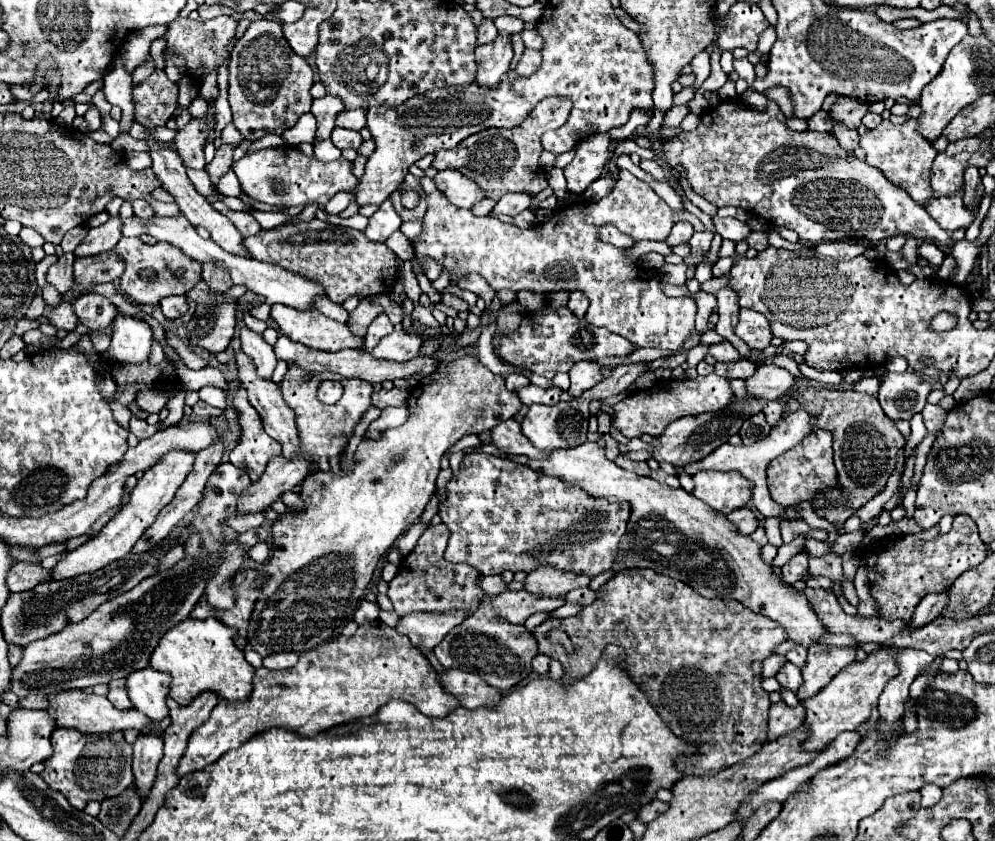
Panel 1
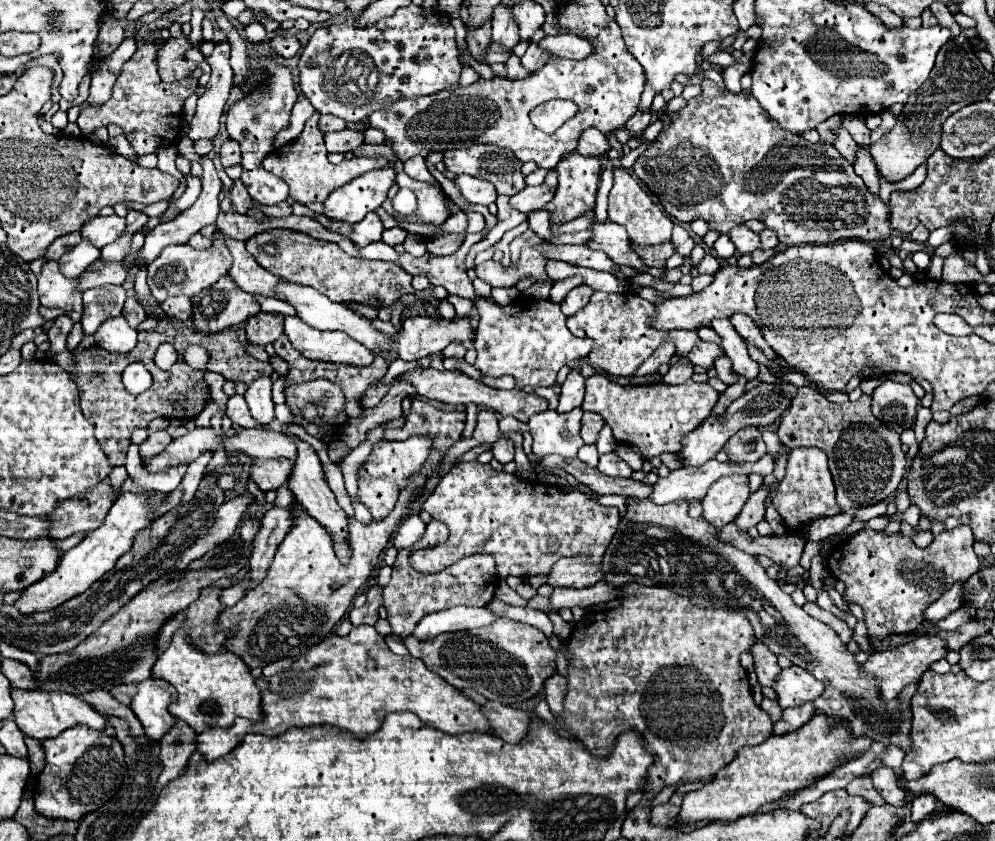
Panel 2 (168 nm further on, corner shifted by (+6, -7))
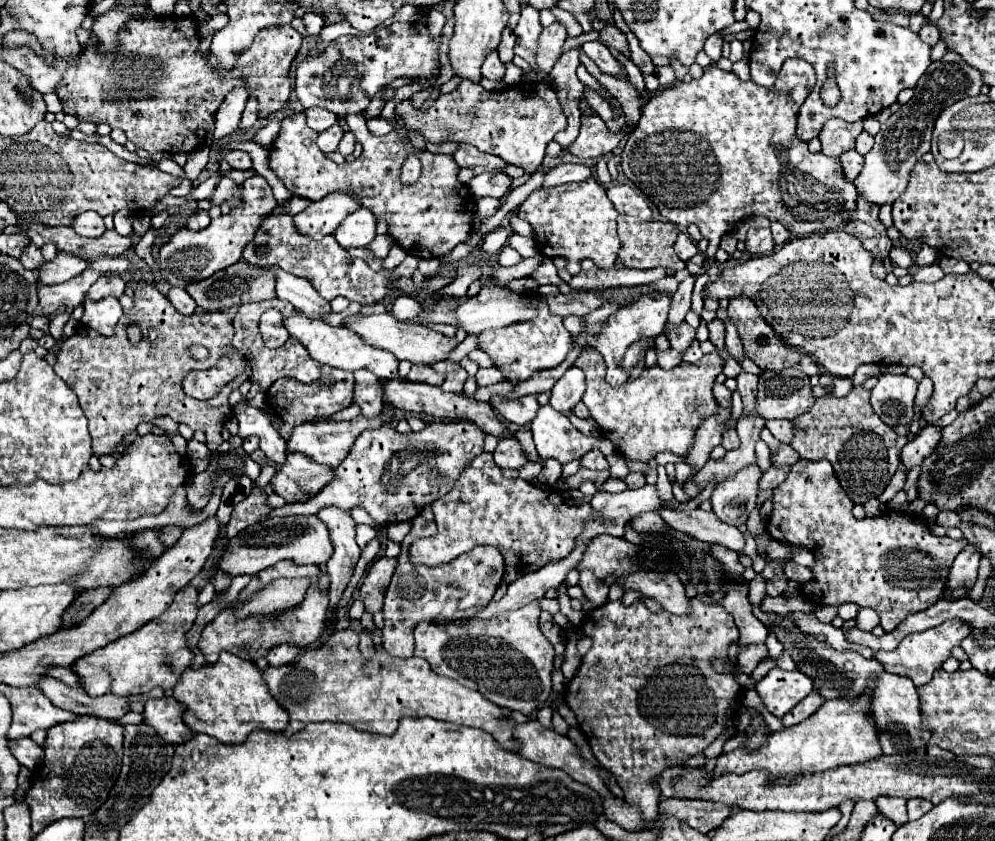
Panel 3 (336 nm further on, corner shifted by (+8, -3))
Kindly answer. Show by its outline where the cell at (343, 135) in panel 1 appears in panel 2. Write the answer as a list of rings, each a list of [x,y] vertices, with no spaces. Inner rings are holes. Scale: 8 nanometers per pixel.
[[[351,129],[325,135],[327,153],[347,153],[347,151],[355,151],[361,145],[363,145],[363,135]]]

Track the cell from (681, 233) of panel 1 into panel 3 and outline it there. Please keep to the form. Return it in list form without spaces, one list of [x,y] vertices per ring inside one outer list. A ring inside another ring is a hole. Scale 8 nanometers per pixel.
[[[679,233],[679,237],[677,237],[677,243],[675,243],[675,251],[677,251],[677,255],[679,255],[679,259],[681,261],[689,261],[693,255],[697,255],[699,253],[699,249],[697,249],[697,245],[685,235],[685,233]]]

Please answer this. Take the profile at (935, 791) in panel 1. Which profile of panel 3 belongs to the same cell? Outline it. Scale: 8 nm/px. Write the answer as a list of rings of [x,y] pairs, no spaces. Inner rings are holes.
[[[913,799],[913,801],[907,801],[907,813],[909,813],[909,819],[919,819],[923,813],[931,811],[933,805],[929,801],[921,801],[921,799]]]

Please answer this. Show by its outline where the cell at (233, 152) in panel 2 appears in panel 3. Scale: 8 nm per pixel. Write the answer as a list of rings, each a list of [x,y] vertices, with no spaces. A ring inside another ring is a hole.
[[[229,151],[229,153],[225,153],[225,161],[227,161],[233,169],[241,169],[241,171],[247,171],[247,169],[253,167],[251,157],[249,157],[245,151]]]

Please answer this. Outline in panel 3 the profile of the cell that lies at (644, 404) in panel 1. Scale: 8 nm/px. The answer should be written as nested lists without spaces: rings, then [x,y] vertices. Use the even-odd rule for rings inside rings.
[[[589,349],[589,351],[581,353],[581,357],[577,359],[577,367],[583,369],[583,373],[587,377],[587,391],[583,395],[583,403],[589,407],[591,417],[601,427],[603,437],[609,439],[615,445],[615,449],[619,453],[623,453],[627,459],[647,463],[659,451],[671,451],[675,455],[687,455],[689,449],[693,447],[693,433],[697,431],[701,421],[705,421],[707,417],[715,415],[717,409],[719,409],[717,399],[713,397],[711,389],[713,389],[715,377],[723,371],[726,353],[725,351],[723,355],[719,355],[717,351],[714,351],[711,355],[703,355],[703,359],[697,361],[697,363],[681,361],[675,369],[669,369],[669,371],[661,369],[659,365],[655,365],[655,367],[643,369],[637,379],[629,379],[627,383],[623,383],[619,387],[611,387],[605,381],[607,367],[605,367],[605,361],[603,361],[601,353]]]

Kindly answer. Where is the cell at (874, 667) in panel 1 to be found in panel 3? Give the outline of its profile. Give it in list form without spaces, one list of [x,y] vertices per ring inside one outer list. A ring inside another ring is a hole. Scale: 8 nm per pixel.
[[[961,619],[945,621],[923,633],[913,633],[913,635],[905,637],[905,641],[901,641],[901,645],[895,651],[877,651],[875,659],[883,659],[885,671],[891,671],[891,673],[895,671],[897,675],[909,677],[915,685],[925,685],[931,681],[933,673],[945,663],[945,659],[951,657],[951,649],[961,645],[961,641],[971,633],[971,629],[973,627]]]

